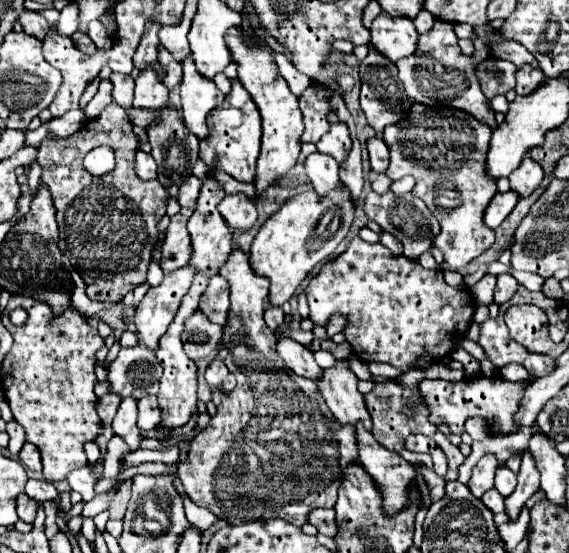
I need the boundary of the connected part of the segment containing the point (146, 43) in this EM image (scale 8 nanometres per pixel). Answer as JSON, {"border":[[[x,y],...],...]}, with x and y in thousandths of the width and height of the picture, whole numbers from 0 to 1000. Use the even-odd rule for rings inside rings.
{"border":[[[257,38],[257,52],[250,63],[250,74],[236,96],[236,118],[243,125],[253,125],[257,118],[271,118],[271,125],[281,132],[281,139],[288,136],[288,125],[278,118],[278,56],[281,56],[281,42],[274,38]]]}

